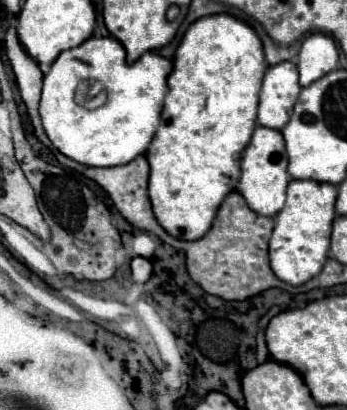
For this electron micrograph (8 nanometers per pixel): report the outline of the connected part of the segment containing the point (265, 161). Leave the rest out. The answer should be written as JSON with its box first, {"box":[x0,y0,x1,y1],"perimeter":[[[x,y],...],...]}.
{"box":[237,126,291,216],"perimeter":[[[257,126],[241,160],[241,180],[237,192],[243,194],[245,202],[257,214],[275,216],[285,204],[285,190],[289,180],[291,176],[287,174],[287,154],[285,154],[283,134],[279,130]]]}

